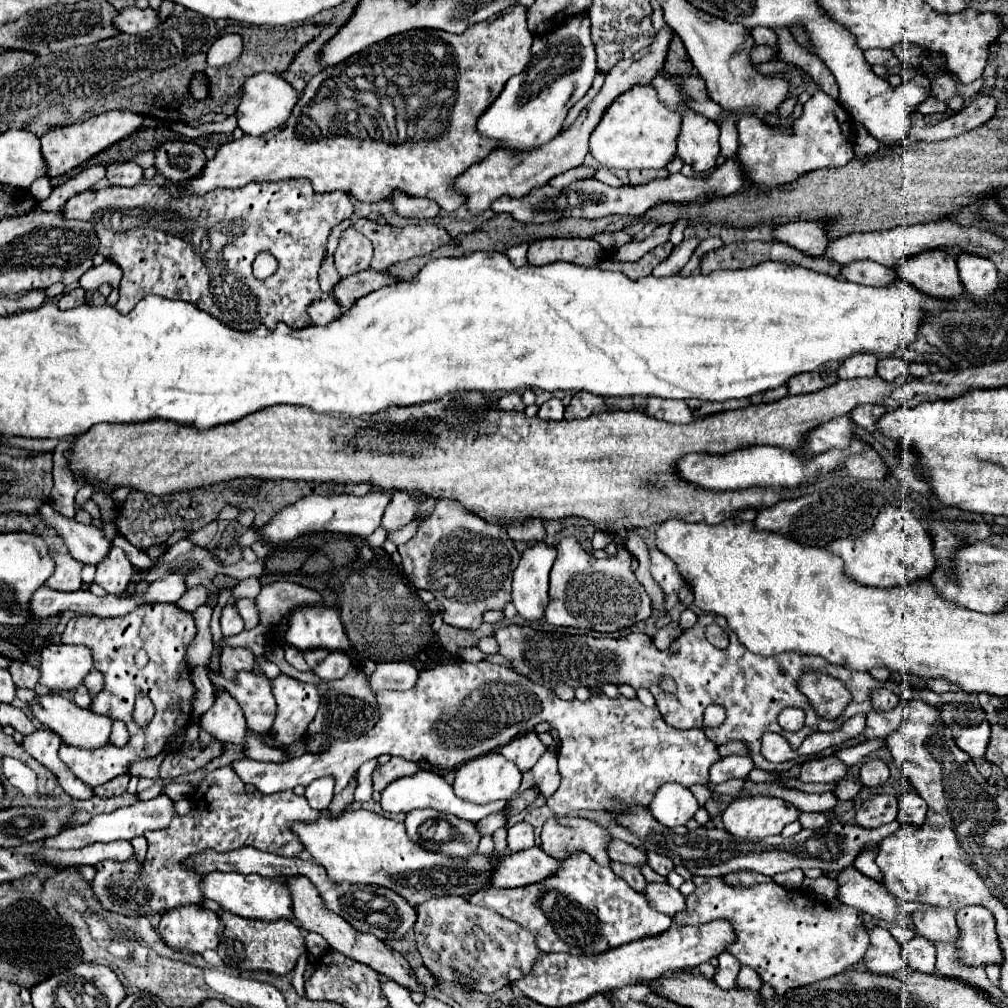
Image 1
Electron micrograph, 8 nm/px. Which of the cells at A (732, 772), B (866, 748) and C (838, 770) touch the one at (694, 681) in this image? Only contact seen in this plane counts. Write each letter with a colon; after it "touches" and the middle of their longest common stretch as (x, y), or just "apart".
A: touches (752, 761)
B: touches (859, 744)
C: touches (808, 759)

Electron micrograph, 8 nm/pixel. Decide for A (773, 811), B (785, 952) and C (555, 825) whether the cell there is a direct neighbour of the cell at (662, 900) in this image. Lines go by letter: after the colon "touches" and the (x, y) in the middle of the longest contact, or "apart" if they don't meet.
A: apart
B: touches (681, 911)
C: apart

